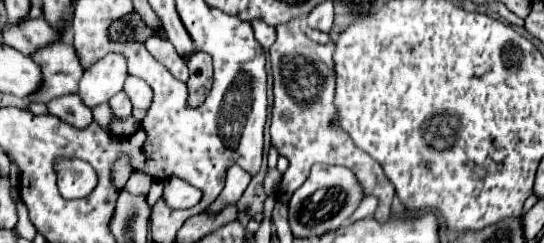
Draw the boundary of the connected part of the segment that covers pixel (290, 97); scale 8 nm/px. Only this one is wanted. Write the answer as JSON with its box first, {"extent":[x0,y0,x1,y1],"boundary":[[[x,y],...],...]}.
{"extent":[269,18,395,222],"boundary":[[[295,18],[295,20],[287,22],[287,24],[279,24],[279,26],[275,26],[275,30],[277,30],[277,40],[275,40],[275,44],[271,46],[271,50],[269,50],[269,54],[271,54],[271,64],[273,64],[271,68],[273,68],[273,96],[275,96],[273,112],[271,112],[271,142],[275,144],[275,148],[279,150],[279,154],[289,160],[289,168],[287,168],[287,172],[283,174],[283,182],[281,182],[281,190],[279,190],[279,200],[281,200],[281,202],[287,202],[287,200],[291,198],[291,194],[293,194],[293,192],[305,182],[305,178],[309,176],[309,170],[311,170],[313,164],[337,164],[337,166],[349,168],[349,170],[357,176],[357,180],[359,180],[359,184],[361,184],[365,196],[375,196],[375,198],[379,200],[379,206],[377,206],[377,210],[375,210],[375,220],[377,220],[377,222],[385,222],[385,220],[389,218],[389,212],[391,212],[391,200],[393,200],[393,196],[395,196],[395,188],[391,186],[391,182],[387,182],[387,178],[385,178],[385,174],[383,174],[383,168],[381,168],[369,154],[365,154],[363,150],[359,150],[359,148],[351,142],[349,134],[347,134],[345,130],[339,130],[339,126],[335,126],[335,122],[333,122],[333,120],[335,120],[335,106],[333,106],[333,96],[335,96],[335,66],[331,64],[333,44],[331,44],[331,46],[321,46],[321,44],[311,42],[311,40],[305,36],[305,32],[301,30],[301,18]]]}

